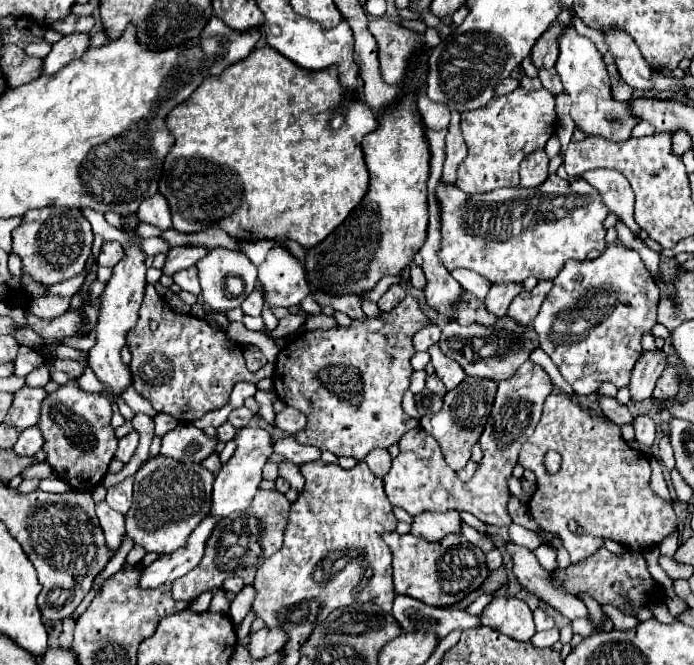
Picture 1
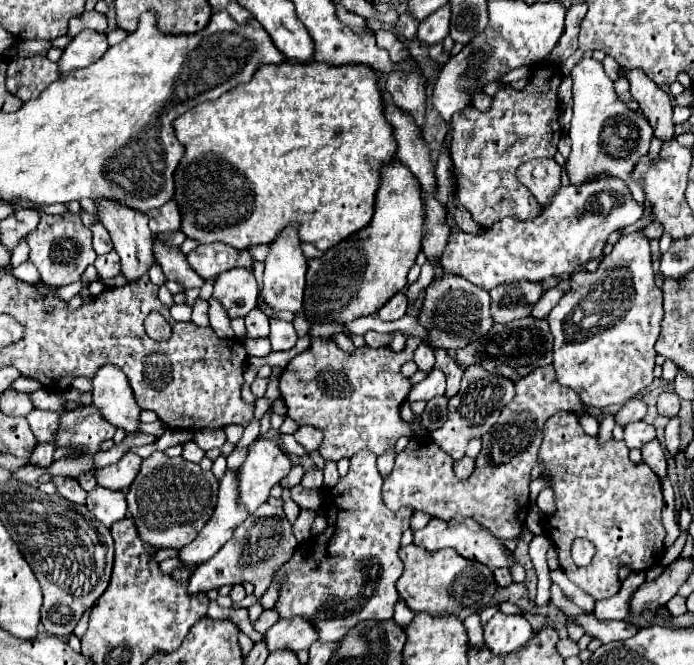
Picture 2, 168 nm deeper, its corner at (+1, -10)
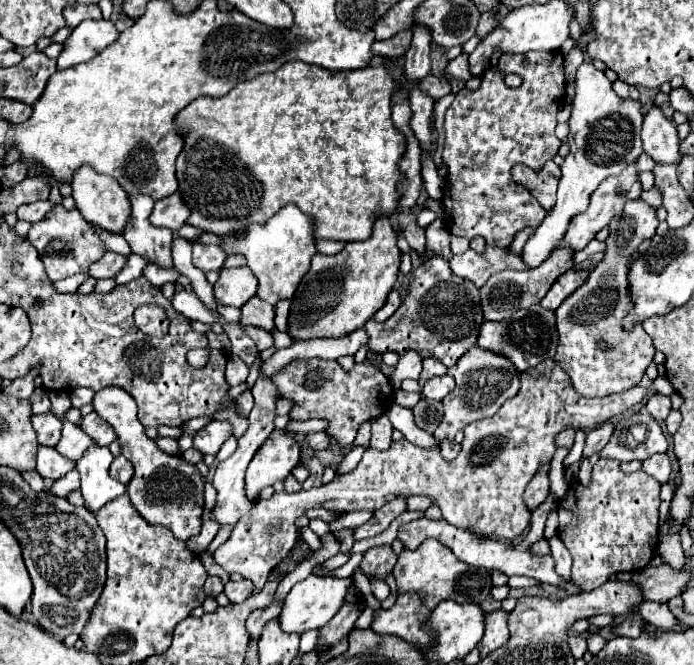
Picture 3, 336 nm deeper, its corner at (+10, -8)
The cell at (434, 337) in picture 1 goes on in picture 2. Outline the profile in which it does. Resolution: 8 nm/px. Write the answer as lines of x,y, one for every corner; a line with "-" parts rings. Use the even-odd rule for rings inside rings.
420,344
416,348
416,352
414,352
414,362
418,364
420,370
430,372
434,368
434,350
430,346
426,346
426,344

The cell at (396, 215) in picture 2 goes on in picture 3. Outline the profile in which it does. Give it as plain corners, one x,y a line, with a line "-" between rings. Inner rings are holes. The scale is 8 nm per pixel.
385,216
377,218
371,238
351,242
335,256
317,254
291,300
287,334
295,340
341,338
365,326
387,302
399,274
399,262
401,250
397,248
397,232
391,230
391,220

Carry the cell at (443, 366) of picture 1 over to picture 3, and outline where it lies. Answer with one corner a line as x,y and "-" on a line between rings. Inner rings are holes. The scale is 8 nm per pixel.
435,376
423,386
423,396
431,400
443,400
453,390
453,378
451,376

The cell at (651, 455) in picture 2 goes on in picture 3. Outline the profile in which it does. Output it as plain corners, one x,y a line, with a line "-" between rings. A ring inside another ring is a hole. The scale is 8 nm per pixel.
655,454
653,458
643,462
643,472
647,472
649,476
653,476
655,480
659,480
661,484
669,482
671,476
671,462
667,454

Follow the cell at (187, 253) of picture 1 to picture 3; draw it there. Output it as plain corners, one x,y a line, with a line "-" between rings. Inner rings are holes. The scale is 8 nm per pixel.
193,244
193,266
197,266
203,272
221,270
225,258
227,258
227,254
221,250
221,246

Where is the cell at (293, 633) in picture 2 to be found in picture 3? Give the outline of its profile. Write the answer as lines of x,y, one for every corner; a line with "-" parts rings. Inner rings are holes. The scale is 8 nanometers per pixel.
311,574
303,582
297,582
291,588
291,592
287,594
287,598
283,600
281,628
285,632
303,634
305,630
325,626
337,614
337,610
345,602
345,596
351,588
353,588
353,578
335,578
335,576
315,576
315,574

